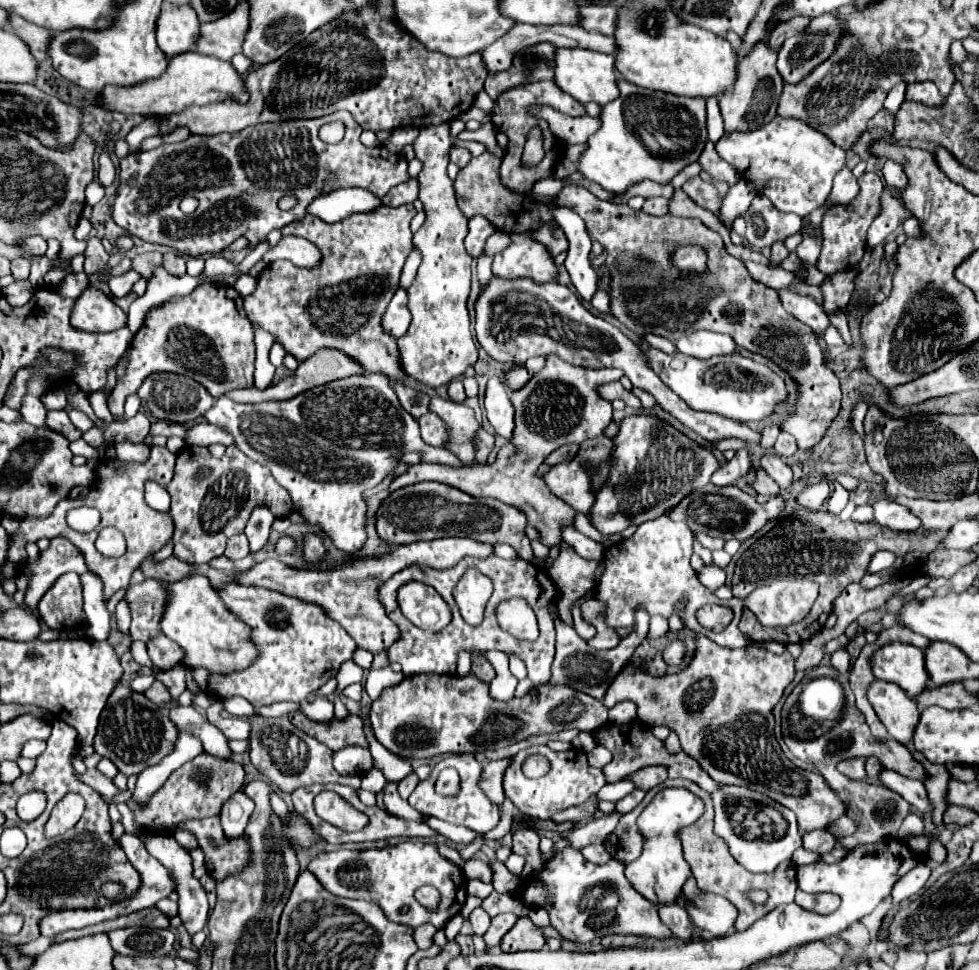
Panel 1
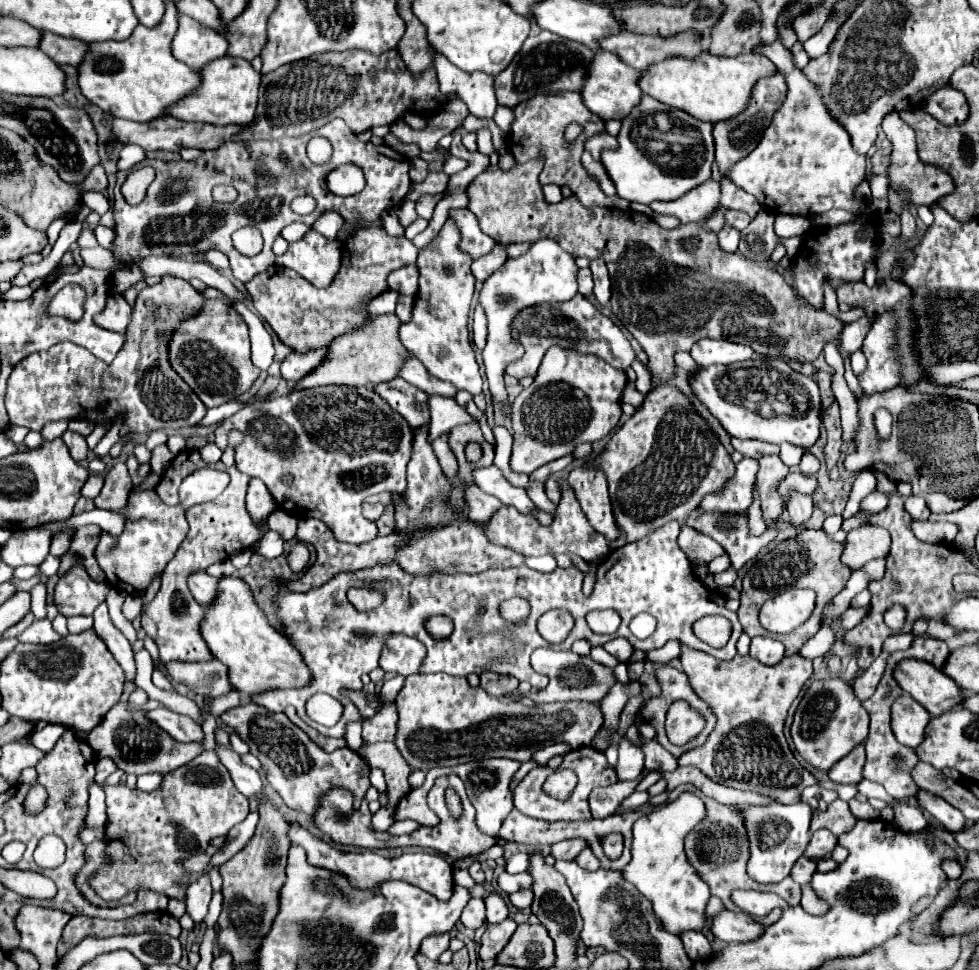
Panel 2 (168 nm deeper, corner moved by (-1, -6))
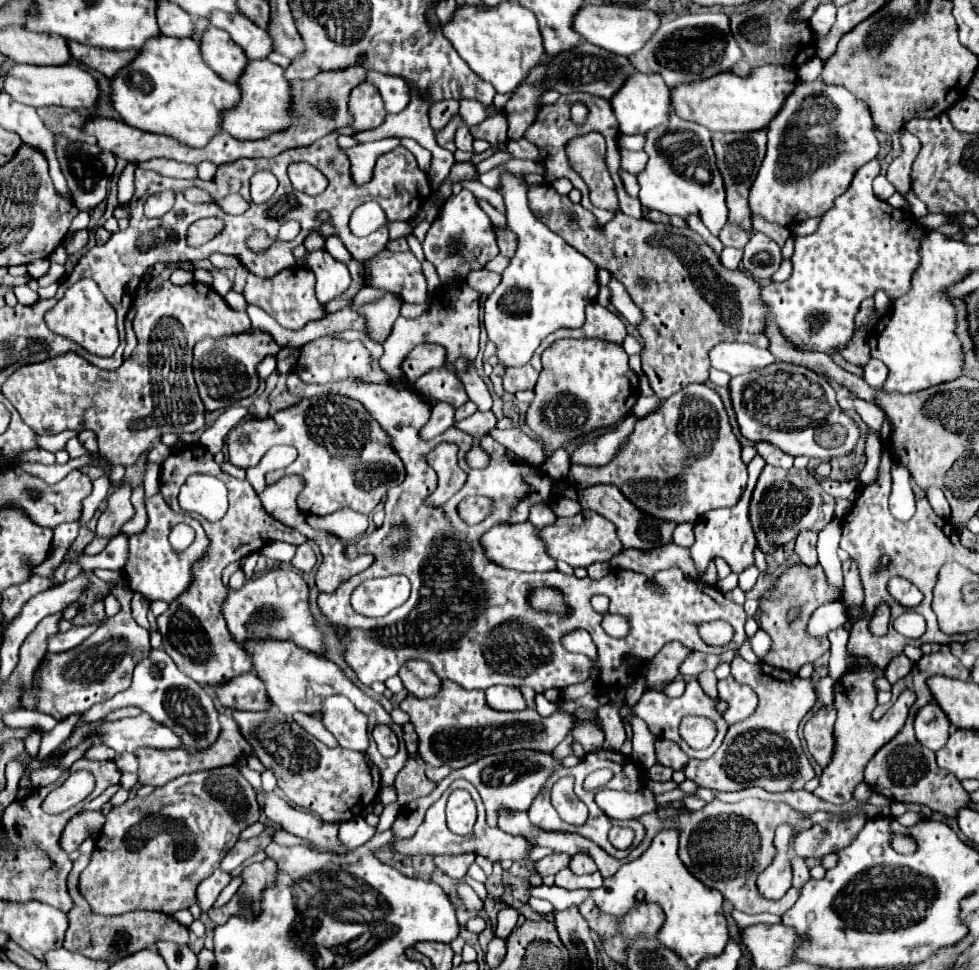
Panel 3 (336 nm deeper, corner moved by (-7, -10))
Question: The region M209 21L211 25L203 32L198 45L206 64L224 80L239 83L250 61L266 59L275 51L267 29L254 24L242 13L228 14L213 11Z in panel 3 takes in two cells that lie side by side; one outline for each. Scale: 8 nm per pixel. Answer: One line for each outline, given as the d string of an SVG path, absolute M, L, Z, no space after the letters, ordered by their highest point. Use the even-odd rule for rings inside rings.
M213 11L209 21L212 26L228 32L232 40L242 47L250 61L266 59L275 51L267 29L254 24L242 13Z
M210 25L198 45L204 61L216 74L224 80L239 83L250 60L228 32Z

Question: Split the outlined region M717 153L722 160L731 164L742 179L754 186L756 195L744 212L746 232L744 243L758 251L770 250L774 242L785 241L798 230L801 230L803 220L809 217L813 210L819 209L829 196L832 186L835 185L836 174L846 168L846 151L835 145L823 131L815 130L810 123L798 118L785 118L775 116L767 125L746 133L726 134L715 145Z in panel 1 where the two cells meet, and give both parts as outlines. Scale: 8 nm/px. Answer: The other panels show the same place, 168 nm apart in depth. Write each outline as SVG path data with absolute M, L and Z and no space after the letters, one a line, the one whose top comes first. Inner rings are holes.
M775 116L767 125L746 133L726 134L715 145L722 160L731 164L742 179L754 186L756 195L767 197L776 210L785 213L797 214L807 219L813 210L819 209L829 196L832 186L835 185L836 174L846 168L846 151L835 145L823 131L815 130L810 123L798 118Z
M755 195L751 205L744 212L744 220L746 222L746 232L744 232L744 243L758 251L770 250L774 242L785 241L787 237L792 236L798 230L801 230L804 218L797 214L785 213L775 209L775 205L761 195Z

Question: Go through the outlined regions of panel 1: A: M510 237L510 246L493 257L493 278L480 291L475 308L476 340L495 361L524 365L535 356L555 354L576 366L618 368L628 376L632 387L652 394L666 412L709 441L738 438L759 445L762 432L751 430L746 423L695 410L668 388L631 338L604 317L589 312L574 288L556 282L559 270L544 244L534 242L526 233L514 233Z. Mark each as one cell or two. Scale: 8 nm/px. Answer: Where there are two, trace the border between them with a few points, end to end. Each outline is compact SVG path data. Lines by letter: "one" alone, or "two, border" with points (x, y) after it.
A: two, border (493, 277), (501, 277), (504, 280), (528, 277), (538, 283), (555, 282)

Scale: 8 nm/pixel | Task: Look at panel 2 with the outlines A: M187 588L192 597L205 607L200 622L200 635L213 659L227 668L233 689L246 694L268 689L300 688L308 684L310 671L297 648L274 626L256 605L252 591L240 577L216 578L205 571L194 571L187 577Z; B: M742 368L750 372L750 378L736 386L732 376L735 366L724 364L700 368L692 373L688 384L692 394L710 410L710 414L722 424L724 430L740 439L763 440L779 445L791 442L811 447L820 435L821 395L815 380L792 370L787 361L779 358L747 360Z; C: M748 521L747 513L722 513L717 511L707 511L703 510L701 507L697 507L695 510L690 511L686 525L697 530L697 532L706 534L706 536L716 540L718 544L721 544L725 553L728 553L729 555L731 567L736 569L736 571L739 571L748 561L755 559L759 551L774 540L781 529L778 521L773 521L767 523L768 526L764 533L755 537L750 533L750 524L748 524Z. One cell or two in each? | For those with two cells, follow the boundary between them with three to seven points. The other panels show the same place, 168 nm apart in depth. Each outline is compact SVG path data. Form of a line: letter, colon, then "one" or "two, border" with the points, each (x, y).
A: two, border (219, 578), (216, 585), (217, 594), (214, 600), (205, 607)
B: one
C: one

